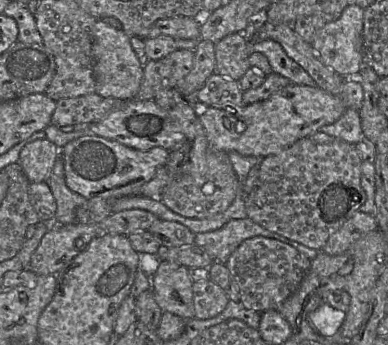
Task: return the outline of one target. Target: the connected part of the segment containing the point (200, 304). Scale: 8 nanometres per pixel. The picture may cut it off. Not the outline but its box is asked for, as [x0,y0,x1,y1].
[193,280,227,319]

